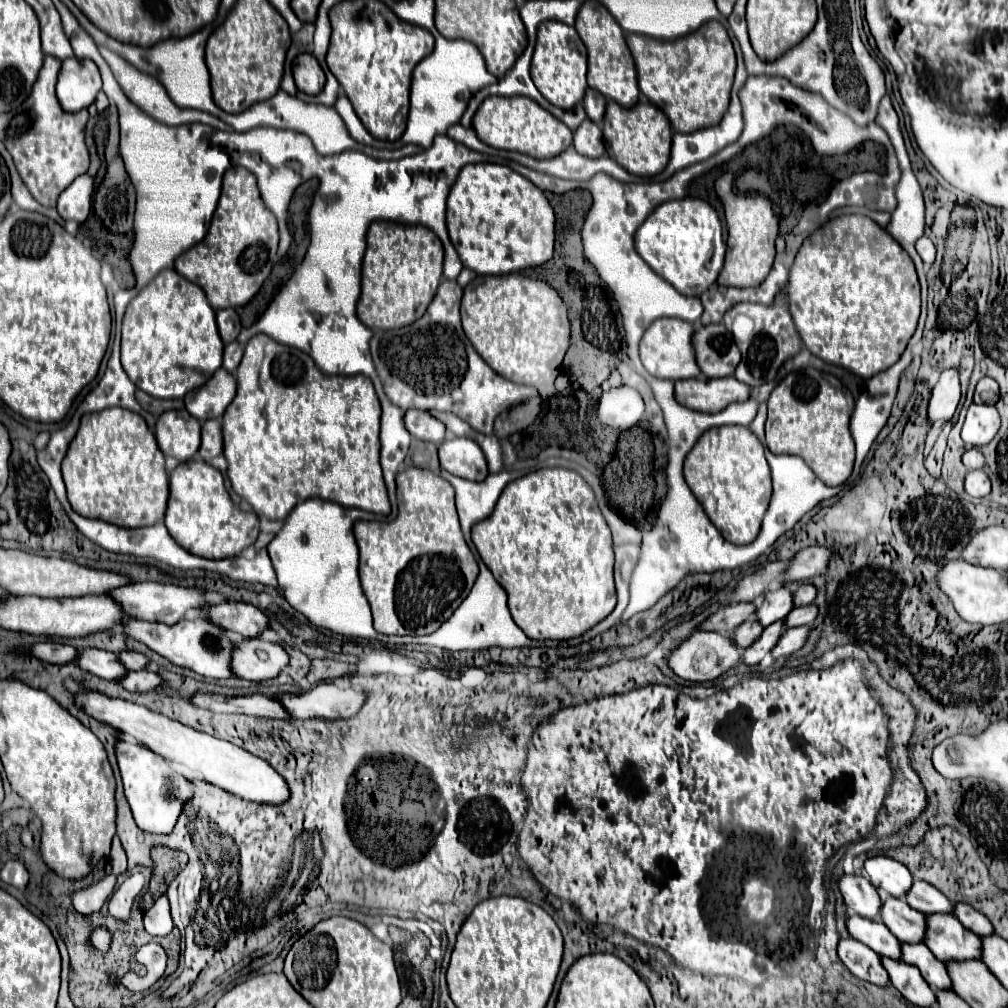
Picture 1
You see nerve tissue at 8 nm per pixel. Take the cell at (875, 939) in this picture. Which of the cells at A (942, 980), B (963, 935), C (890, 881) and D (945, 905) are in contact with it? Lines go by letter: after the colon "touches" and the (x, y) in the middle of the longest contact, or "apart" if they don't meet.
A: touches (901, 951)
B: apart
C: apart
D: apart

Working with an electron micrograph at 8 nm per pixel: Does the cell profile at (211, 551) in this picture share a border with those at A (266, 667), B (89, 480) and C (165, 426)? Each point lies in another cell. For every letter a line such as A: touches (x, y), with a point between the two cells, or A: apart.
A: apart
B: touches (168, 496)
C: touches (187, 460)

